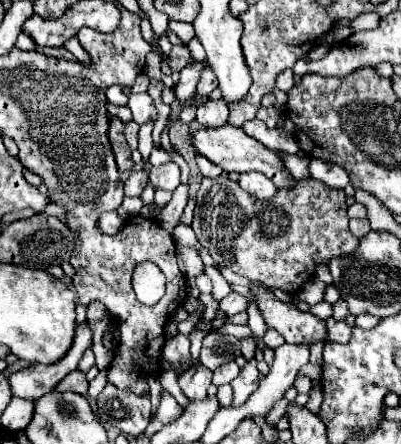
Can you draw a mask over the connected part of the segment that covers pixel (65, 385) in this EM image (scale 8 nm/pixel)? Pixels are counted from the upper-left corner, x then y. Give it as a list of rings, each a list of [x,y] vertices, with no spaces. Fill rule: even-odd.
[[[78,370],[70,372],[66,378],[62,378],[62,382],[58,382],[56,386],[58,392],[78,392],[82,396],[88,394],[88,382],[86,382],[86,376]]]

